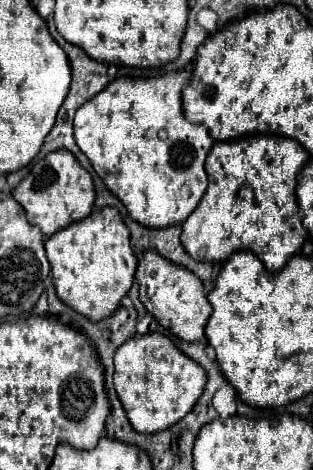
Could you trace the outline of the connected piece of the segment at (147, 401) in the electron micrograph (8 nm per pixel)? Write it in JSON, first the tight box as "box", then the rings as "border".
{"box":[114,334,206,434],"border":[[[144,334],[126,340],[126,344],[116,350],[114,366],[114,388],[126,418],[130,426],[142,434],[162,432],[180,422],[194,408],[206,384],[206,372],[200,364],[184,356],[164,334]]]}

